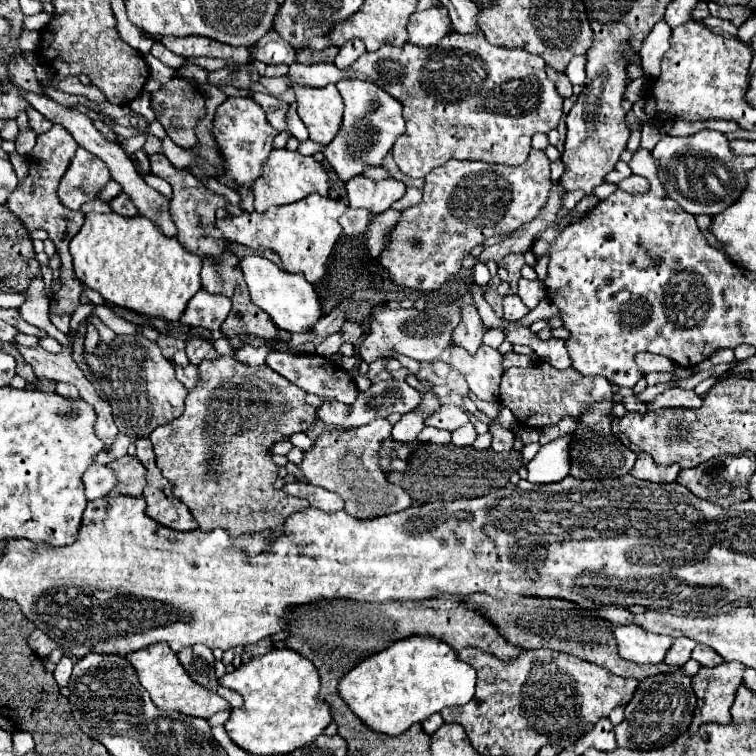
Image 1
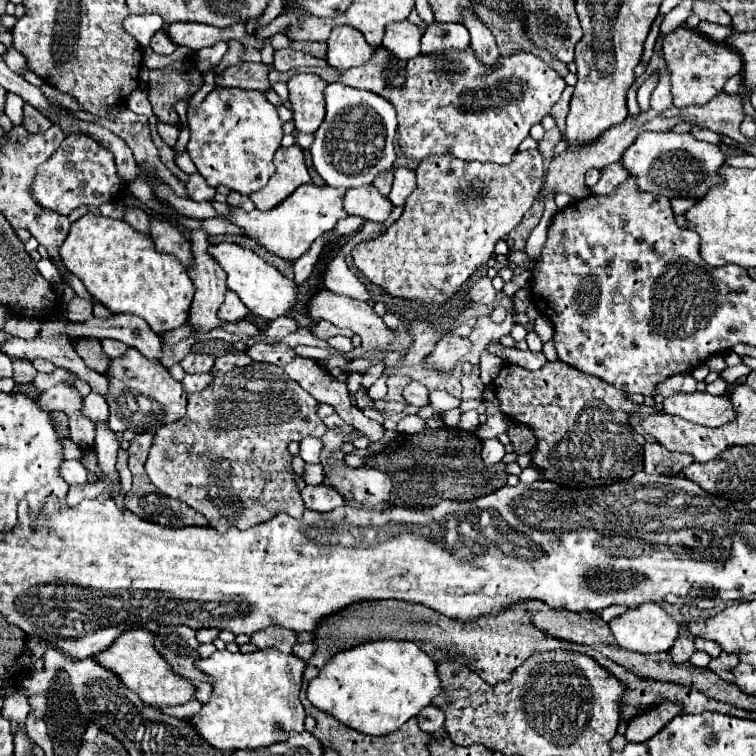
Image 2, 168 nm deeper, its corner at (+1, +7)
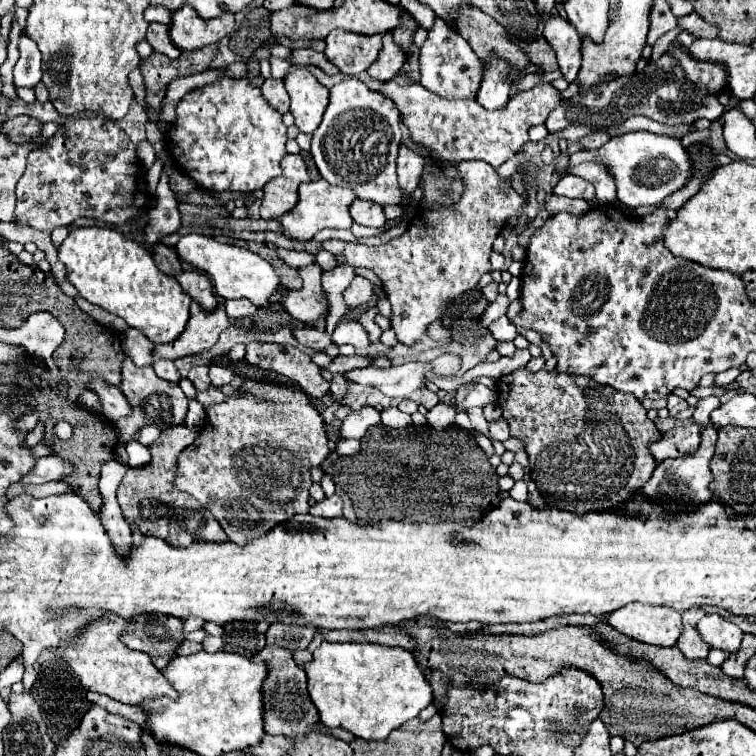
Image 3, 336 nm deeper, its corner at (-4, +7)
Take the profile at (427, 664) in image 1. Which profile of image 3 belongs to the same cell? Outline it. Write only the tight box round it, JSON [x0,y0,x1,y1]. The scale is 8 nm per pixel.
[304,641,432,741]

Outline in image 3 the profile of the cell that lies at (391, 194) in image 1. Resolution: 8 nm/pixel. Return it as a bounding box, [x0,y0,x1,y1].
[350,199,386,227]

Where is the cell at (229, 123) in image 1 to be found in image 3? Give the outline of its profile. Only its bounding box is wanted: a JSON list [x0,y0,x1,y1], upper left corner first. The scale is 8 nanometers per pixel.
[164,77,286,193]

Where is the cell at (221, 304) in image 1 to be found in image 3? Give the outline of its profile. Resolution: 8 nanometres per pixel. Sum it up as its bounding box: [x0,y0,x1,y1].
[226,299,258,319]

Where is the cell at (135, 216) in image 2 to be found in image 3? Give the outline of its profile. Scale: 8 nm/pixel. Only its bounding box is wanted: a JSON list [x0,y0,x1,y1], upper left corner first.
[154,243,184,279]

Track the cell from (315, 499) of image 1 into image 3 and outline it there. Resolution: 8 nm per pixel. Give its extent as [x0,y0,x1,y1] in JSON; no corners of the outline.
[310,495,342,519]

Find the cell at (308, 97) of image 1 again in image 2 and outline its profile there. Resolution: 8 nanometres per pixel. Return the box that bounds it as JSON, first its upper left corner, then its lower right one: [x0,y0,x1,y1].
[289,73,327,133]

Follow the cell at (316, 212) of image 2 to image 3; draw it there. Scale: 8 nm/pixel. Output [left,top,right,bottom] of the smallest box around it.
[280,179,356,241]

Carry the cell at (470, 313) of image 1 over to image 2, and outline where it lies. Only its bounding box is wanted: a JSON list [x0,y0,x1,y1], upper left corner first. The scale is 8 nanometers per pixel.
[429,333,471,373]

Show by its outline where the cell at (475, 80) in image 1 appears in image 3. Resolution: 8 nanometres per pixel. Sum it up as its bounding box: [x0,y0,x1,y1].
[380,75,560,169]

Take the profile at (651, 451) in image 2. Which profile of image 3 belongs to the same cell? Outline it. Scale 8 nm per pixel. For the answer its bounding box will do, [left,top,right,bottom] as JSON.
[650,423,702,461]

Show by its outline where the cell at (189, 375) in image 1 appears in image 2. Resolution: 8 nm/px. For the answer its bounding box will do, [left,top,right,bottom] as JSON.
[181,373,211,393]

